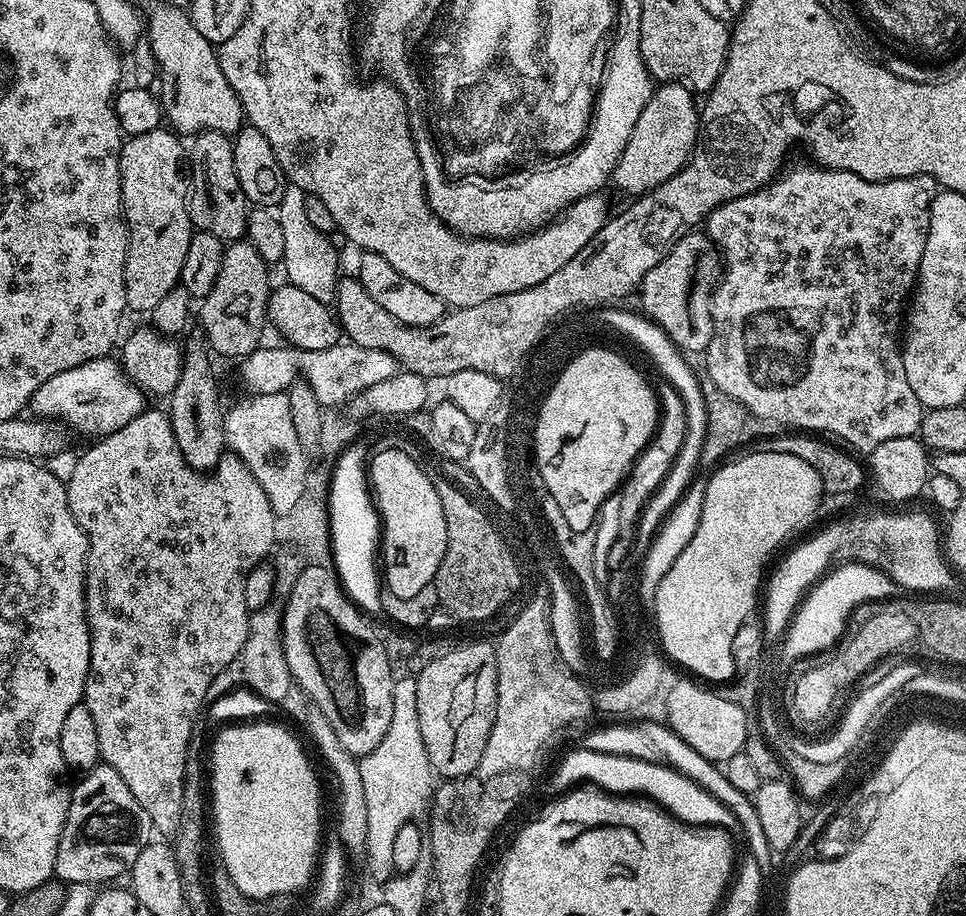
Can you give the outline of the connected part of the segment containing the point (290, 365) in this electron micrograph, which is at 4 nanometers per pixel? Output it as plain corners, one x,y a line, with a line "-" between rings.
341,342
326,350
283,347
261,346
239,361
240,380
249,388
247,390
249,393
288,392
293,384
301,380
308,384
321,405
344,404
351,396
359,397
368,387
387,380
398,371
396,359
390,353
351,342

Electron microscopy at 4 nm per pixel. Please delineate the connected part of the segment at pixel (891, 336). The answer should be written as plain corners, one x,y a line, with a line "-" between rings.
789,167
783,174
777,175
771,184
756,192
728,200
708,215
706,233
712,244
722,253
723,273
712,295
713,338
706,351
706,376
718,384
719,390
726,390
730,398
742,402
742,406
746,406
746,410
750,410
758,418
774,419
792,430
837,436
832,438
837,441
845,440
840,442
849,449
871,454
878,446
882,446
882,442
890,442
890,438
916,436
926,411
924,405
918,402
918,394
910,390
910,382
906,378
902,351
902,317
905,315
906,301
913,291
916,277
920,275
922,250
926,250
930,210
938,185
932,176
867,180
858,178
858,174
839,172
833,168
811,167

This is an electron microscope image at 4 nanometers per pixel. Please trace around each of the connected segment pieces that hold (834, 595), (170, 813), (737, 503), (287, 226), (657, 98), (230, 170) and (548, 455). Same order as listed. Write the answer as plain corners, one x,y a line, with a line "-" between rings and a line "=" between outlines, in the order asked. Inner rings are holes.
844,562
841,565
841,568
833,567
804,596
799,608
796,609
800,616
792,630
791,639
788,640
788,654
811,652
813,649
820,648
821,645
828,644
836,633
844,634
852,613
860,604
887,600
897,595
896,583
885,572
879,572
872,565
855,562
=
167,411
140,412
122,430
101,436
95,441
93,448
79,453
80,461
74,466
74,474
68,481
68,501
70,510
88,535
88,566
84,577
84,616
88,619
90,630
90,670
84,687
83,704
90,710
94,718
94,726
98,730
98,750
100,759
105,764
114,766
118,774
122,774
122,782
126,782
130,794
134,794
138,806
150,814
150,822
161,837
168,838
180,828
180,820
186,815
184,808
184,771
188,768
188,743
192,740
192,731
196,728
196,719
200,716
200,707
205,707
206,690
214,682
222,670
242,650
247,638
247,624
250,613
250,594
246,591
246,578
251,572
261,567
264,559
273,555
277,547
276,522
277,513
272,511
270,498
266,498
266,490
258,486
258,478
250,474
246,462
235,454
220,457
216,467
207,474
196,471
187,464
178,450
178,442
174,438
174,430
168,421
=
750,454
741,460
721,463
712,473
713,476
706,480
706,496
698,528
657,588
655,622
663,651
681,669
689,668
708,680
728,682
734,676
731,656
734,634
757,607
756,591
761,591
768,555
795,528
802,527
815,514
820,496
823,497
825,491
814,466
810,466
810,462
802,462
802,458
794,458
794,454
=
288,184
283,192
282,202
276,207
282,230
285,233
286,254
282,261
282,268
286,270
287,276
285,277
289,283
329,305
335,301
337,282
340,277
338,254
330,242
331,237
311,225
307,217
306,196
307,193
300,186
=
664,82
653,91
646,106
642,106
630,142
626,142
626,150
622,150
610,177
611,183
616,183
628,198
643,196
684,169
700,135
701,109
695,99
692,89
685,84
=
198,132
195,133
194,139
196,140
186,152
186,168
190,173
188,176
188,213
192,219
193,229
199,230
201,232
209,232
214,234
219,240
225,242
235,242
245,235
248,231
248,213
250,211
250,205
246,194
242,194
242,186
238,183
238,170
234,170
234,146
232,145
233,137
222,134
221,132
=
603,351
588,352
587,358
576,360
564,371
564,380
555,387
546,409
538,420
540,427
540,466
545,480
563,517
574,531
586,531
595,525
600,509
608,497
625,481
638,455
647,448
658,425
658,401
652,388
645,390
629,369
606,358

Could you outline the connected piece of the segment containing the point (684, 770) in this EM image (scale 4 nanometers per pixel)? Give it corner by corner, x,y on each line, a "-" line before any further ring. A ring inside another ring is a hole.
640,720
637,724
608,724
605,728
590,729
578,740
578,744
586,750
594,750
596,754
618,754
622,758
642,758
642,762
659,762
690,778
695,784
702,786
706,794
718,798
718,802
722,802
722,806
726,806
726,810
730,810
730,814
738,818
742,840
748,843
747,851
755,858
760,868
771,869
774,853
770,842
766,842
766,834
762,831
753,797
742,794
742,790
735,788
726,778
721,765
710,762
710,758
702,758
702,754
698,754
694,746
682,742
682,738
678,738
676,731
668,727
667,723

